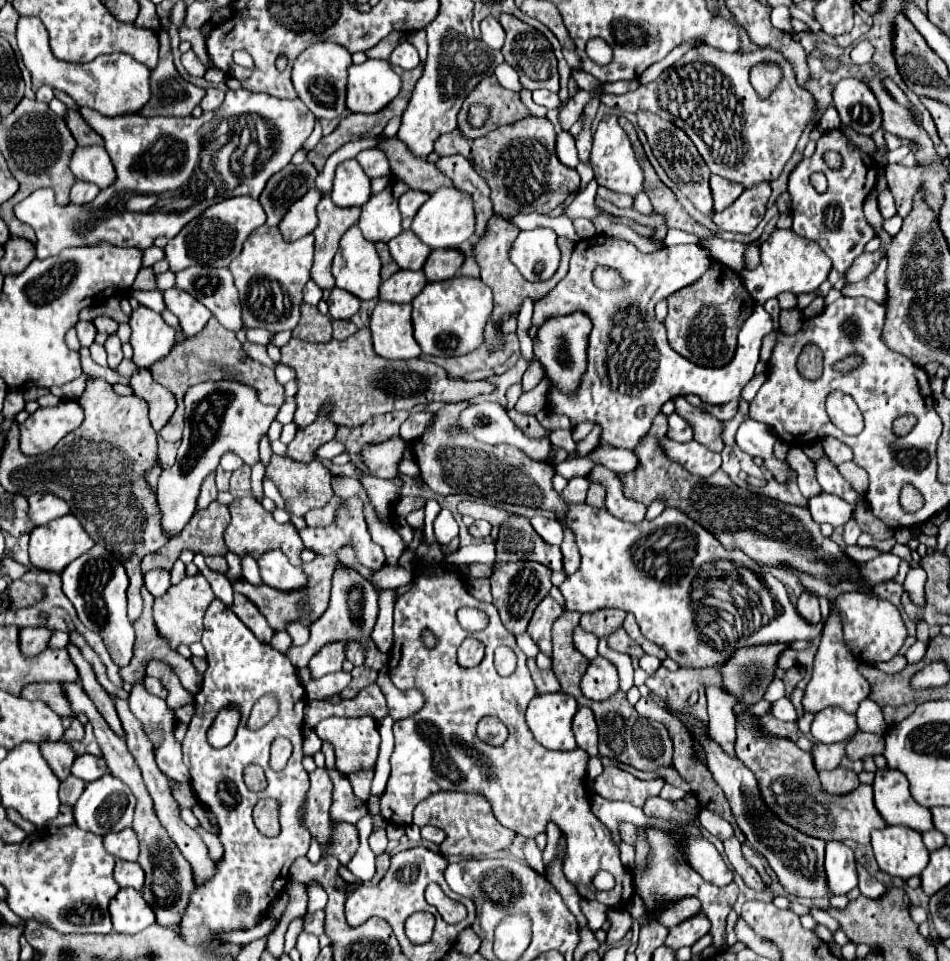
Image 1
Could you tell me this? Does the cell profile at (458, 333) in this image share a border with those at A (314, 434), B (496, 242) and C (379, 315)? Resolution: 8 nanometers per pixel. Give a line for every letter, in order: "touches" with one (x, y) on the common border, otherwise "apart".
A: apart
B: touches (491, 291)
C: touches (412, 329)

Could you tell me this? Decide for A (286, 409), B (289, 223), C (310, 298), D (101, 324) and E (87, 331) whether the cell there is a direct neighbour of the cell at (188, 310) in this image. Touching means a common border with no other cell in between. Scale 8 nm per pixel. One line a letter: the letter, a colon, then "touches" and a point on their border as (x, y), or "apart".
A: apart
B: apart
C: apart
D: apart
E: apart

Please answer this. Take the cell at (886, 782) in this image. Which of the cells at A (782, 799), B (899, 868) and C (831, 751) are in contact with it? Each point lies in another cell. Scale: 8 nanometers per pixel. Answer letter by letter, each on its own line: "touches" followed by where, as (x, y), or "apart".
A: touches (875, 807)
B: touches (906, 826)
C: apart

